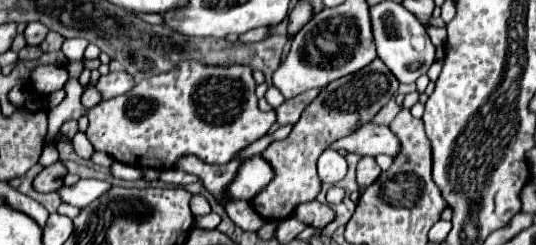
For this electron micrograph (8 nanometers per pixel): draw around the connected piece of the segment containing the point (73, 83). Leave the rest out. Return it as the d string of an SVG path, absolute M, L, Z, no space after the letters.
M69 79L65 85L65 99L61 101L61 105L57 105L53 111L49 111L49 133L43 141L43 147L51 145L59 127L69 121L69 119L79 119L83 115L87 115L87 109L81 103L81 83L77 79Z

